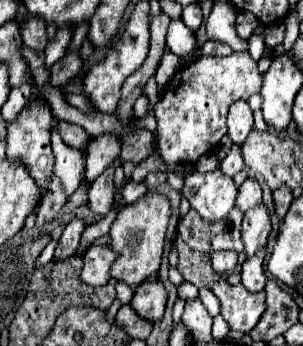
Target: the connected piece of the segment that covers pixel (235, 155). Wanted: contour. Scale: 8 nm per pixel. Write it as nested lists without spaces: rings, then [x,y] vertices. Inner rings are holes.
[[[232,145],[232,149],[228,151],[228,155],[224,157],[224,161],[220,163],[220,169],[222,169],[228,177],[234,177],[238,171],[244,169],[244,161],[242,161],[242,149],[240,149],[240,145]]]

